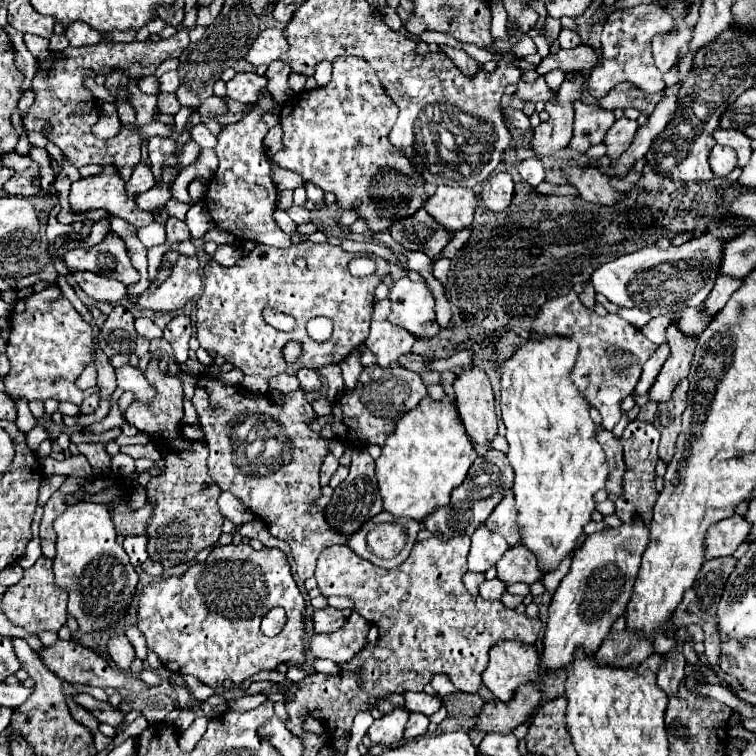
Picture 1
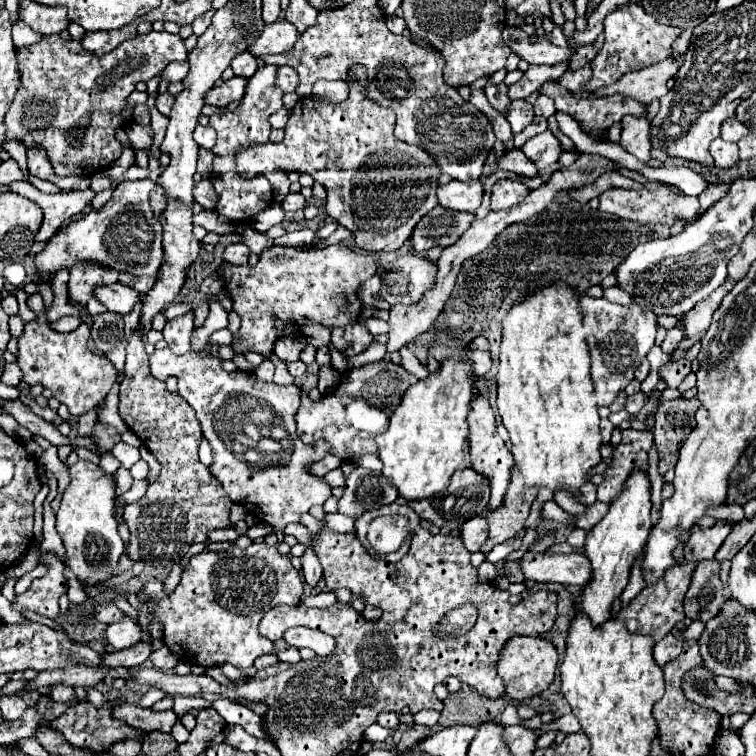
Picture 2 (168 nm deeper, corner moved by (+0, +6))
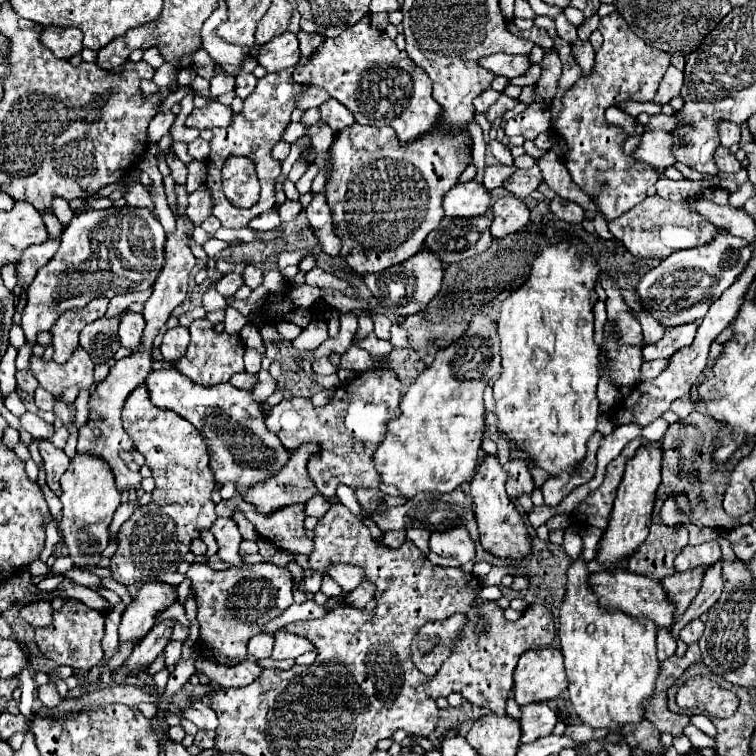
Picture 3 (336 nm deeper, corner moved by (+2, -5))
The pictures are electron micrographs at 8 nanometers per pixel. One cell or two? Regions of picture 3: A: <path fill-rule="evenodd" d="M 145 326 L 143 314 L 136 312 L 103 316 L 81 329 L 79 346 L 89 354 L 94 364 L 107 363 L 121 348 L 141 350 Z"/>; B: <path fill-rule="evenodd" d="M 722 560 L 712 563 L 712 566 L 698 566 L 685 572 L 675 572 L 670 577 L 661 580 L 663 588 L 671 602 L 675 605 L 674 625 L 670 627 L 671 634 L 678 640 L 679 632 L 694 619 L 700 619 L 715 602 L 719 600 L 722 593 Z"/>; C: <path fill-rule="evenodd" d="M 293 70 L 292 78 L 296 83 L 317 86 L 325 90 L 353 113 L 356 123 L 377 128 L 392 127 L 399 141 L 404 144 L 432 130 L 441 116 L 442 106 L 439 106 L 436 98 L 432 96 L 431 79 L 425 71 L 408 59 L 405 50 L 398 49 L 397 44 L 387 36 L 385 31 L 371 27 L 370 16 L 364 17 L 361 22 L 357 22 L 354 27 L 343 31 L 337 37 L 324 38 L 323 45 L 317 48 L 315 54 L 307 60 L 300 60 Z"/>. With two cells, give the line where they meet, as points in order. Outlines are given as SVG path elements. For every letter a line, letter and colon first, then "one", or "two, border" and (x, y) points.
A: two, border (122, 314), (117, 327), (117, 337), (122, 347)
B: two, border (708, 566), (704, 572), (700, 589), (674, 622)
C: one

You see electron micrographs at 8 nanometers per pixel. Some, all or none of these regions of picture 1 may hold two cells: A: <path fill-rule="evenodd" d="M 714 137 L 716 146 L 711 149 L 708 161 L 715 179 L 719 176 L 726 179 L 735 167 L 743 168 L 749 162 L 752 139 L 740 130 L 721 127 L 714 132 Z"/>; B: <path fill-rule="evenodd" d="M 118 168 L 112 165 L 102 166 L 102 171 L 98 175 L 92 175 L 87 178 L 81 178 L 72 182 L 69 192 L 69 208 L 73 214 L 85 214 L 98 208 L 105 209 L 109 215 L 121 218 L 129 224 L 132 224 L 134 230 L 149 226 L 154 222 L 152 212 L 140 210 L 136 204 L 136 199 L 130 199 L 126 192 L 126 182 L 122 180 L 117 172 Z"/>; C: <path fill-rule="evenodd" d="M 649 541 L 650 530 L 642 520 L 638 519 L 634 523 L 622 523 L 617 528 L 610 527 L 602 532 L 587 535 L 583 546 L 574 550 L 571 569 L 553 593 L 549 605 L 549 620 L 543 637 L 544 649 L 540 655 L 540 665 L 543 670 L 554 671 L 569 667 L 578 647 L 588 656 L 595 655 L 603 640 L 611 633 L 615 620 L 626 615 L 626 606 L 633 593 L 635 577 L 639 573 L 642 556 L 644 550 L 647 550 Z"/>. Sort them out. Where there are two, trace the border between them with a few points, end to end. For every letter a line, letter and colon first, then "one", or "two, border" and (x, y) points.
A: two, border (716, 144), (727, 145), (735, 153), (738, 166)
B: one
C: one

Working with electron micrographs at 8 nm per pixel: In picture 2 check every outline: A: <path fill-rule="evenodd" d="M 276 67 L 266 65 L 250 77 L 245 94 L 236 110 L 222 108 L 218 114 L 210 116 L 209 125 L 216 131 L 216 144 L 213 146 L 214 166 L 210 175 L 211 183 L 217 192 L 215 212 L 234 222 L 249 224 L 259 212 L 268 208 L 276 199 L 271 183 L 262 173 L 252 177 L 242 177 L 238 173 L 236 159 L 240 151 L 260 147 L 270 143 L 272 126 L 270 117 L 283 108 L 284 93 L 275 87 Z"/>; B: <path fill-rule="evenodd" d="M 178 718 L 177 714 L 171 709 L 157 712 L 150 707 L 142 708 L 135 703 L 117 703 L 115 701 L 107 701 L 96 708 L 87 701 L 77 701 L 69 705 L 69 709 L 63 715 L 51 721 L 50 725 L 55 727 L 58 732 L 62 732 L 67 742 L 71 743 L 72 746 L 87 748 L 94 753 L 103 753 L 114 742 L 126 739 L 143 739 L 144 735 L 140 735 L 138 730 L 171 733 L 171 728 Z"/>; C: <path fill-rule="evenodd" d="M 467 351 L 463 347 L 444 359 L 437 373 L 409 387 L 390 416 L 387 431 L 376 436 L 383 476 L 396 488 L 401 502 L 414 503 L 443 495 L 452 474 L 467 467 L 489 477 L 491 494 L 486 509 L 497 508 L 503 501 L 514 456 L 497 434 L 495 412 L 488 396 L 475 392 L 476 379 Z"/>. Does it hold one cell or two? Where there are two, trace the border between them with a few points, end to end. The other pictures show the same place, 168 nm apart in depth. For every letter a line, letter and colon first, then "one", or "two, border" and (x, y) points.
A: one
B: two, border (117, 704), (111, 709), (111, 714), (138, 729)
C: two, border (475, 392), (467, 405), (468, 411), (466, 415), (470, 466)

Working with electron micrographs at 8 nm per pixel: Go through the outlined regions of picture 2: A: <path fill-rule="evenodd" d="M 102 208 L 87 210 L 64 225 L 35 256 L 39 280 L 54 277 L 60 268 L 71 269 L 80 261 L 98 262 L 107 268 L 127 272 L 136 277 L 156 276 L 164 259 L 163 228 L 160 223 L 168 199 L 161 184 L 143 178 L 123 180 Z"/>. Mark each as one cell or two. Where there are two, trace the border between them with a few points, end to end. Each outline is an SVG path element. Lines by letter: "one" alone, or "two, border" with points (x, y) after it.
A: two, border (156, 183), (150, 191), (147, 201), (152, 214), (160, 220)

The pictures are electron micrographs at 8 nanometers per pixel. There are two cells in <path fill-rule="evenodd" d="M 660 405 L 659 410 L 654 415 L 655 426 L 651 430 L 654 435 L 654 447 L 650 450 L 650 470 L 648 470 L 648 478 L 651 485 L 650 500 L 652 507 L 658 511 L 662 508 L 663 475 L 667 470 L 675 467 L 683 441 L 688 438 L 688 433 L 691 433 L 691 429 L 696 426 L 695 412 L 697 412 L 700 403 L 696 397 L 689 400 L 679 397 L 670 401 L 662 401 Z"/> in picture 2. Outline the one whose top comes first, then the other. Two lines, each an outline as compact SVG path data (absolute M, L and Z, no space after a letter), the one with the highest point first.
M679 397L670 401L662 401L654 415L655 426L651 430L654 435L654 448L658 452L658 470L664 475L674 468L678 461L679 449L691 429L696 426L695 412L700 403L697 398Z
M652 447L650 450L650 470L648 470L648 478L650 480L650 500L652 507L656 510L662 508L662 486L664 477L658 470L658 452L657 449Z

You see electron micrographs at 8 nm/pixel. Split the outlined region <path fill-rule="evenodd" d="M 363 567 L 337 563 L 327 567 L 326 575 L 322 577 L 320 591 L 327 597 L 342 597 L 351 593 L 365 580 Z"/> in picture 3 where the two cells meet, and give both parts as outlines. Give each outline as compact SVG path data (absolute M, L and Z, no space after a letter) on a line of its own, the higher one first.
M337 563L327 567L326 575L338 583L345 594L349 594L365 580L366 572L357 565Z
M324 575L322 577L321 592L327 597L342 597L344 598L346 594L344 593L341 586L338 585L329 575Z

